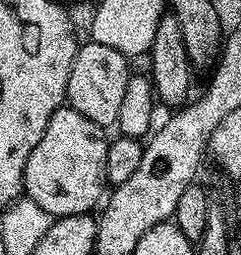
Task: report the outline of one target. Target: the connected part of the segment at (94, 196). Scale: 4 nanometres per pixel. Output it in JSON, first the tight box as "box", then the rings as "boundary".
{"box":[23,105,109,217],"boundary":[[[70,105],[59,107],[45,133],[41,133],[37,149],[33,149],[29,161],[25,161],[23,189],[26,198],[37,201],[37,205],[53,217],[88,214],[91,206],[105,195],[105,153],[109,139],[103,135],[106,135],[104,128],[89,121],[89,117],[81,117]]]}

